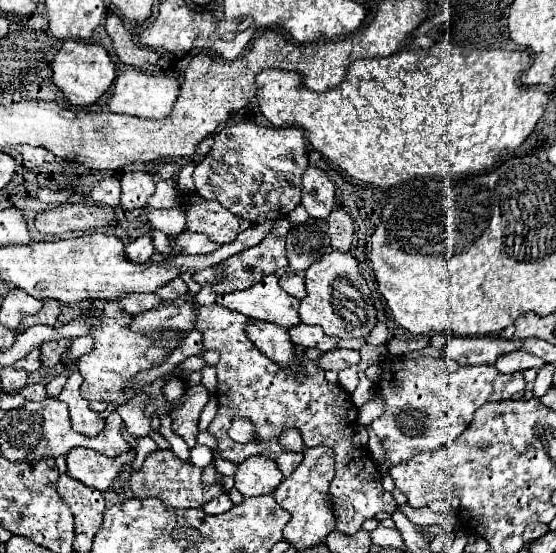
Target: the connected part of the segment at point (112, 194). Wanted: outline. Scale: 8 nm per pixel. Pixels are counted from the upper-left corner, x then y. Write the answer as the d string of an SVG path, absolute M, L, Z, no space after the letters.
M105 177L91 189L91 199L95 203L105 203L111 207L119 205L121 199L121 185L117 177Z

